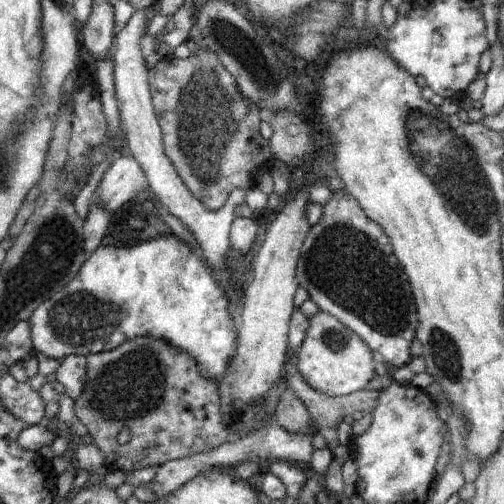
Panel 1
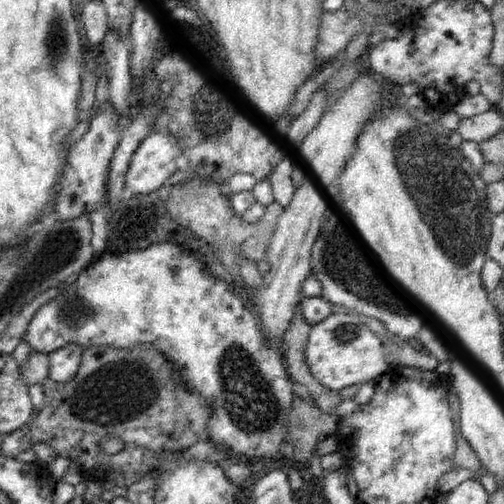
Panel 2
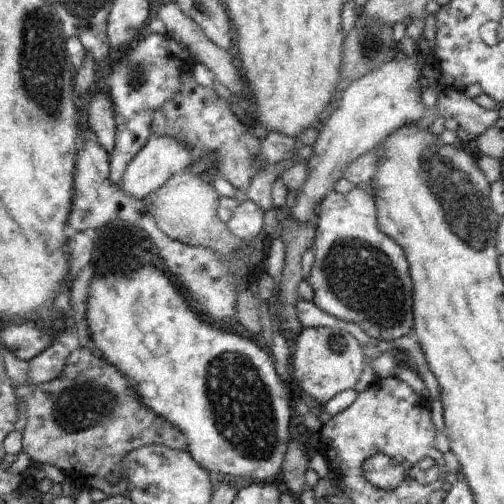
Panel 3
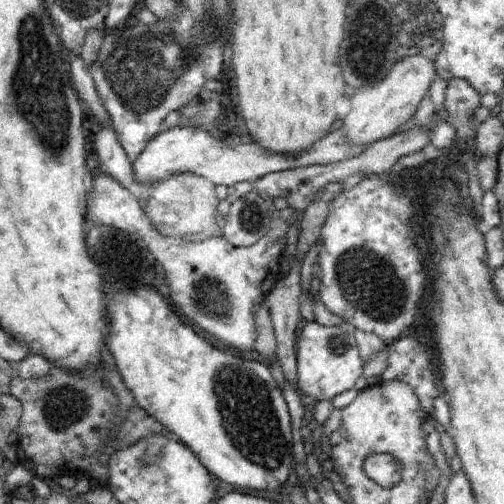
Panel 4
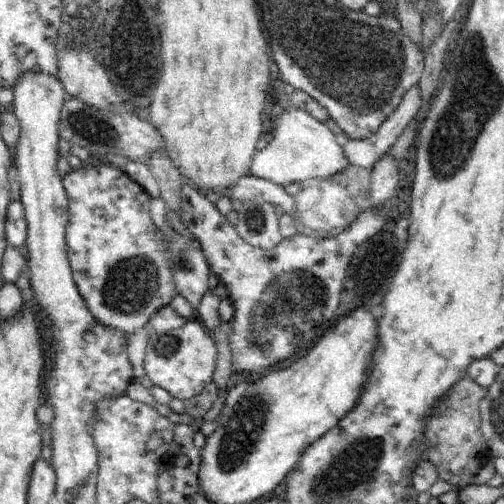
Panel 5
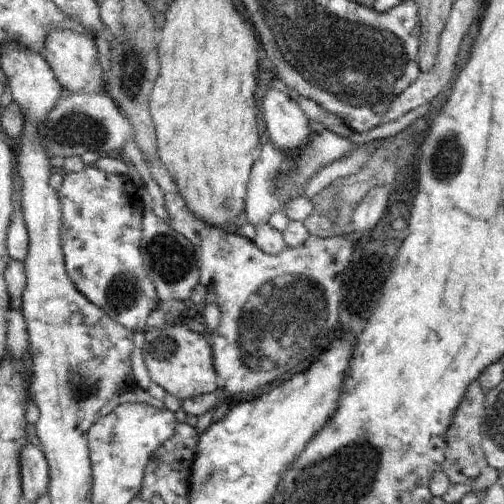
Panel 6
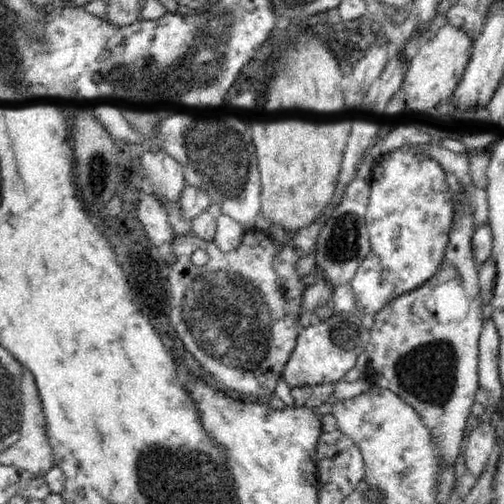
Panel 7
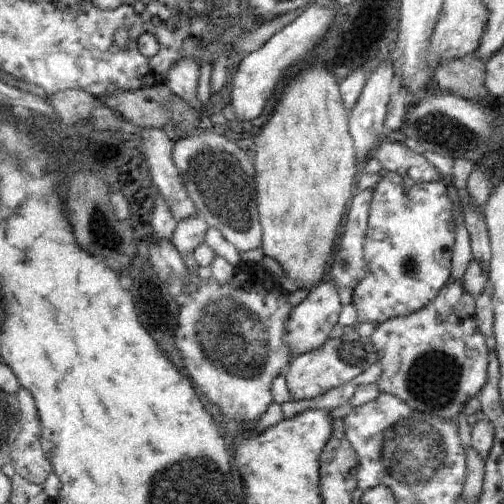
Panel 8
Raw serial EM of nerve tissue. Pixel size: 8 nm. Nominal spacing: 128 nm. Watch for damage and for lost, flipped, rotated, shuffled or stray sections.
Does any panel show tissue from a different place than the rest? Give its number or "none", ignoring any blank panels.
none

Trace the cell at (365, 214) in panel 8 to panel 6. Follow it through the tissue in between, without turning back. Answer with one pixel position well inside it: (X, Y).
(170, 260)

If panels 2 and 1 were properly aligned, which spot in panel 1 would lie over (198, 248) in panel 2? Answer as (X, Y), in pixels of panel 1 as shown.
(187, 258)

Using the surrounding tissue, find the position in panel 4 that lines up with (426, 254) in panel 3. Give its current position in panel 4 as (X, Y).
(426, 254)

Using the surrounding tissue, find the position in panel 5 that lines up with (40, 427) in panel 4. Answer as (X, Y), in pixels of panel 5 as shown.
(463, 427)

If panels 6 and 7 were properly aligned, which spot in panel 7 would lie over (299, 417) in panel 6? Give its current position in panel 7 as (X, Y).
(204, 409)

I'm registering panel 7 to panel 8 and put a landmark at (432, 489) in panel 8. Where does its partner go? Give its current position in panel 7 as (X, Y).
(432, 483)

